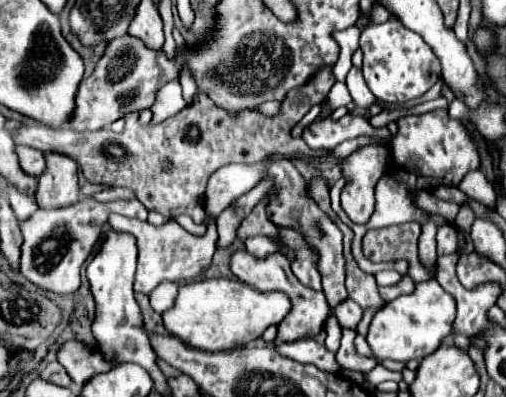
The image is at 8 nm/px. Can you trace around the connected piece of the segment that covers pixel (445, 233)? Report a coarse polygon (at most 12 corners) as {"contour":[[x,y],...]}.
{"contour":[[455,223],[439,225],[437,255],[455,253],[459,229]]}

